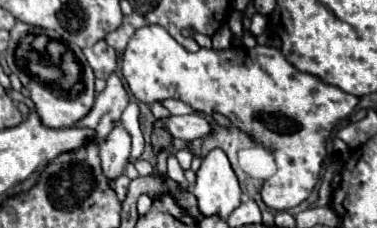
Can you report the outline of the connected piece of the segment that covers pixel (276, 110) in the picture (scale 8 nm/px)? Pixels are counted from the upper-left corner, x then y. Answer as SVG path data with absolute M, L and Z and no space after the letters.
M146 25L132 35L122 55L120 71L138 101L150 105L172 97L188 103L198 113L212 115L218 111L268 149L276 159L278 171L264 181L260 195L266 207L276 211L292 209L308 199L326 157L326 139L336 123L348 117L358 103L356 95L344 93L316 75L298 71L276 47L256 45L238 51L232 47L230 61L230 51L186 51L160 25Z

